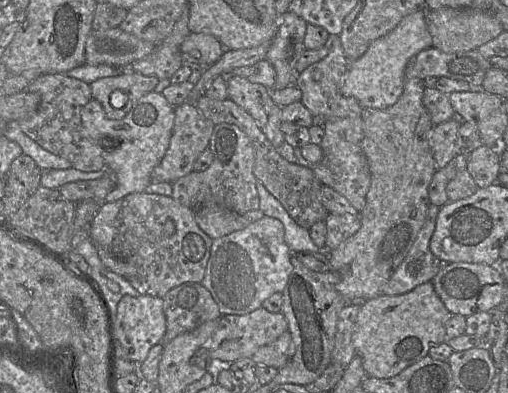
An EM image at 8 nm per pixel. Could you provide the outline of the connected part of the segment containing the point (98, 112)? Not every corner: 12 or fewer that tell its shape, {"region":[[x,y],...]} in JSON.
{"region":[[140,98],[123,119],[91,99],[86,136],[116,186],[104,203],[143,193],[163,159],[174,107]]}

